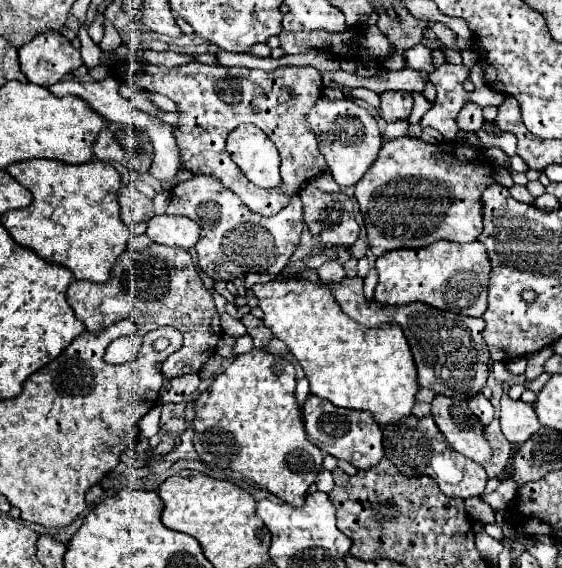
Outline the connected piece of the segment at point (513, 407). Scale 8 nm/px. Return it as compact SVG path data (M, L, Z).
M504 394L500 400L500 426L508 442L522 444L534 432L538 432L540 422L536 418L532 404L526 404L522 400L512 400L508 394Z

